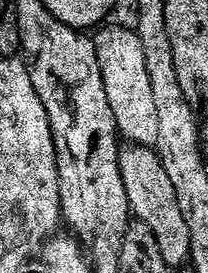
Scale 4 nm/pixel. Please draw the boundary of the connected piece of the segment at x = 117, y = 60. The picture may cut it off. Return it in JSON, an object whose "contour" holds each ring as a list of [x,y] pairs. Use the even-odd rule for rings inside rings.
{"contour":[[[119,24],[107,27],[100,27],[93,39],[101,62],[101,78],[105,78],[105,94],[109,94],[109,106],[113,106],[113,118],[130,143],[154,145],[158,136],[157,105],[153,85],[149,82],[149,66],[145,66],[145,46],[141,46],[141,38],[134,27],[122,28]]]}

